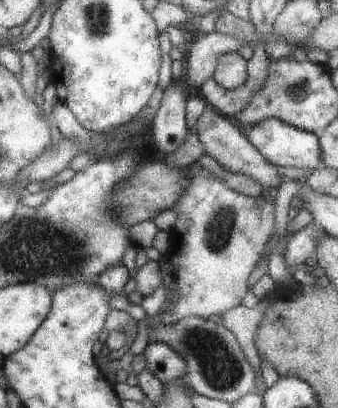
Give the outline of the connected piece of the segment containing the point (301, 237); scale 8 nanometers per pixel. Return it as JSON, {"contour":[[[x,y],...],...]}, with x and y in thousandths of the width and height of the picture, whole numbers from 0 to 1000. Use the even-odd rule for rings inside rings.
{"contour":[[[929,547],[888,556],[846,586],[834,610],[849,654],[864,662],[873,654],[899,654],[899,640],[917,630],[950,561]]]}

